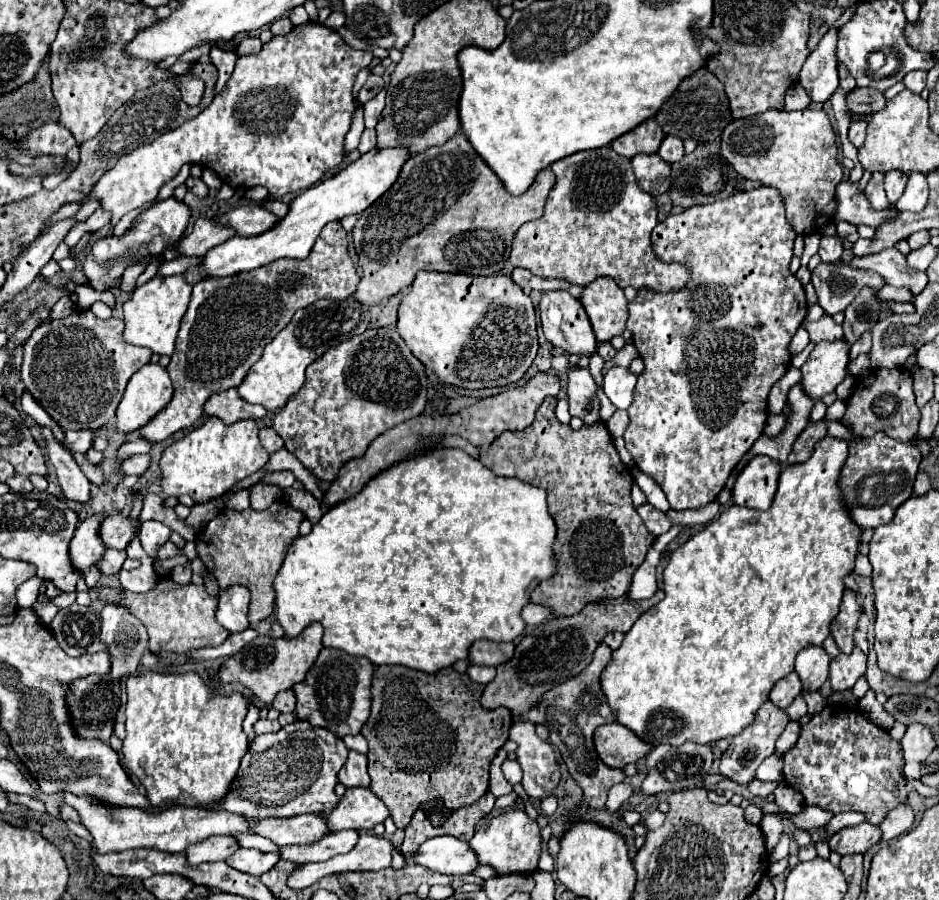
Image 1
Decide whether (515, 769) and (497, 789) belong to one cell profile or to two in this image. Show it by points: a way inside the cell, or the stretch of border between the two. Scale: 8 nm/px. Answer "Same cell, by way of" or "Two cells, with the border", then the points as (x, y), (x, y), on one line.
Two cells, with the border (508, 758), (502, 763), (501, 768), (505, 780), (507, 780), (509, 784), (513, 785)

